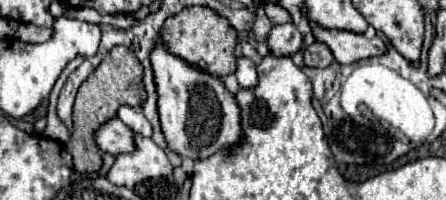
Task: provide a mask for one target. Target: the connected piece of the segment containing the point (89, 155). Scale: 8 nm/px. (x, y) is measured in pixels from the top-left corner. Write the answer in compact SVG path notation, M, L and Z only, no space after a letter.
M115 46L95 68L95 74L91 74L91 78L87 78L87 82L83 82L83 86L79 88L73 106L73 130L67 142L67 152L73 156L73 168L77 172L85 174L85 172L97 172L101 168L101 152L95 146L93 132L103 122L111 120L121 104L129 104L137 108L145 102L145 88L141 82L141 74L143 68L137 56L127 46Z

